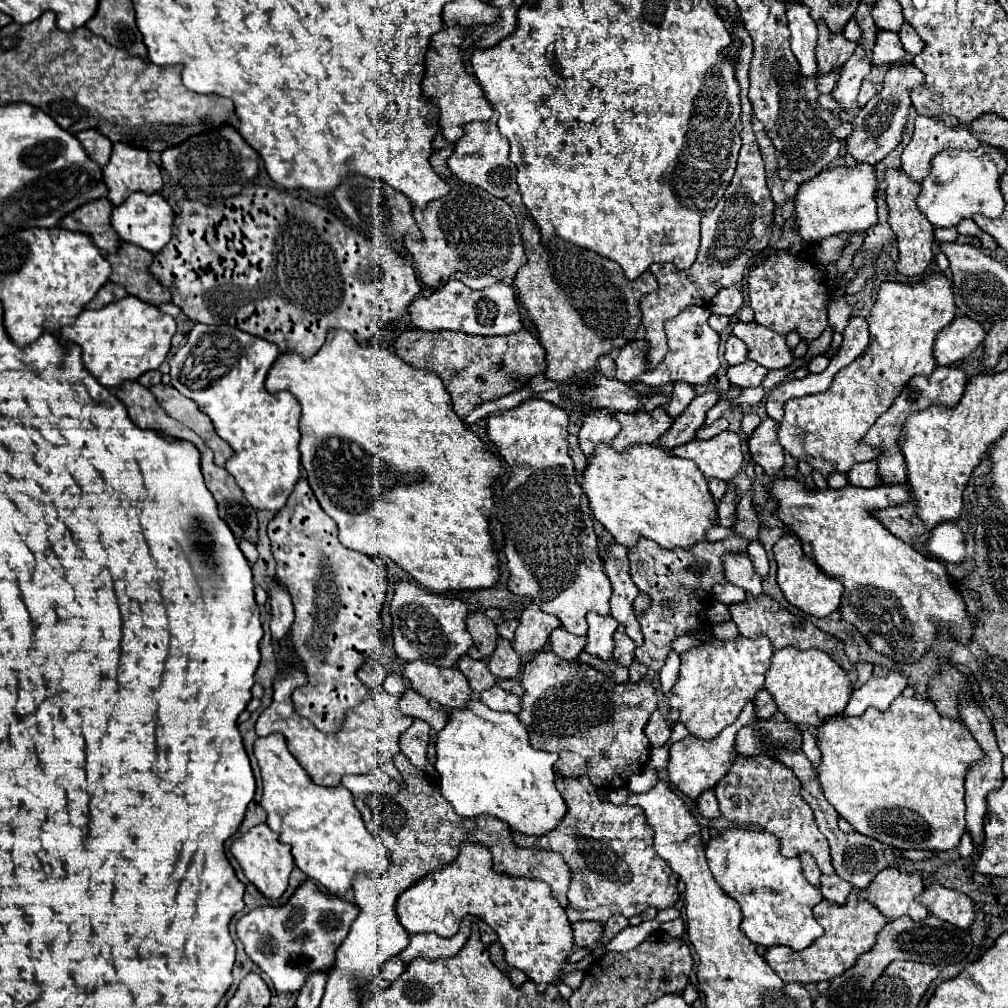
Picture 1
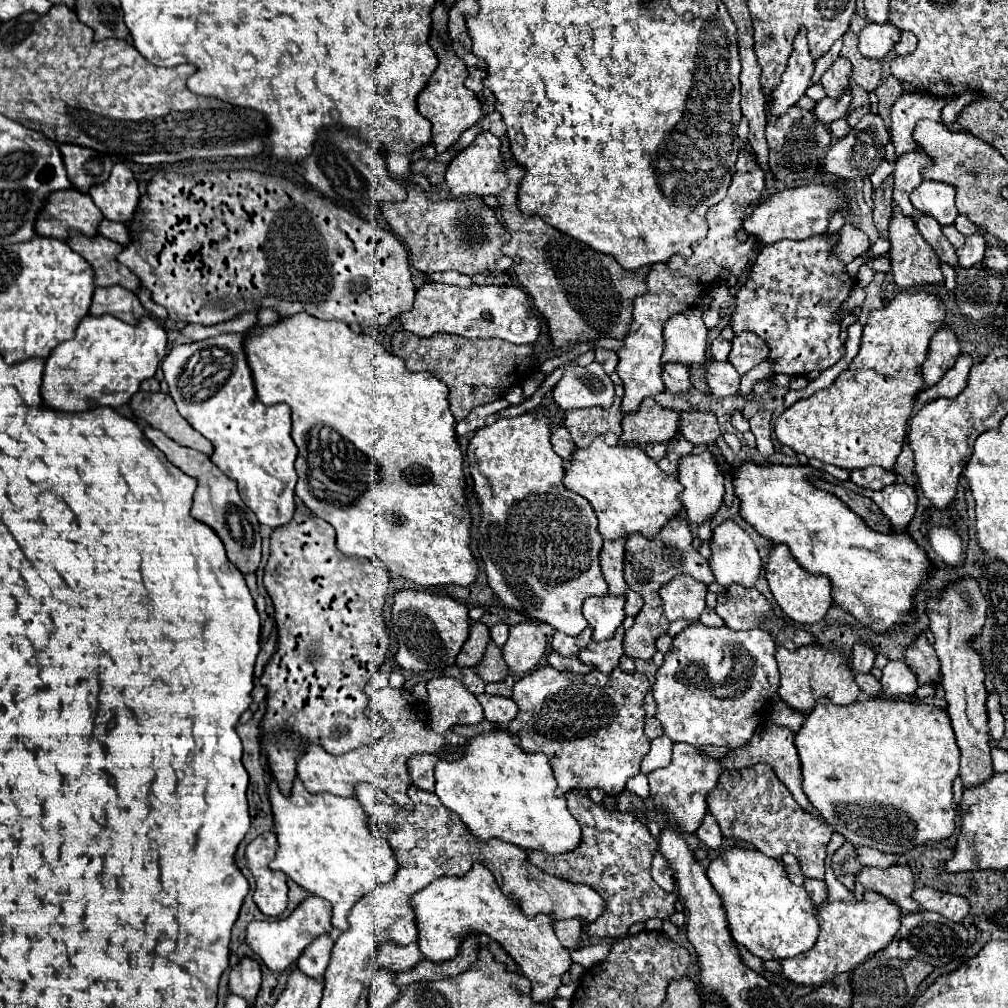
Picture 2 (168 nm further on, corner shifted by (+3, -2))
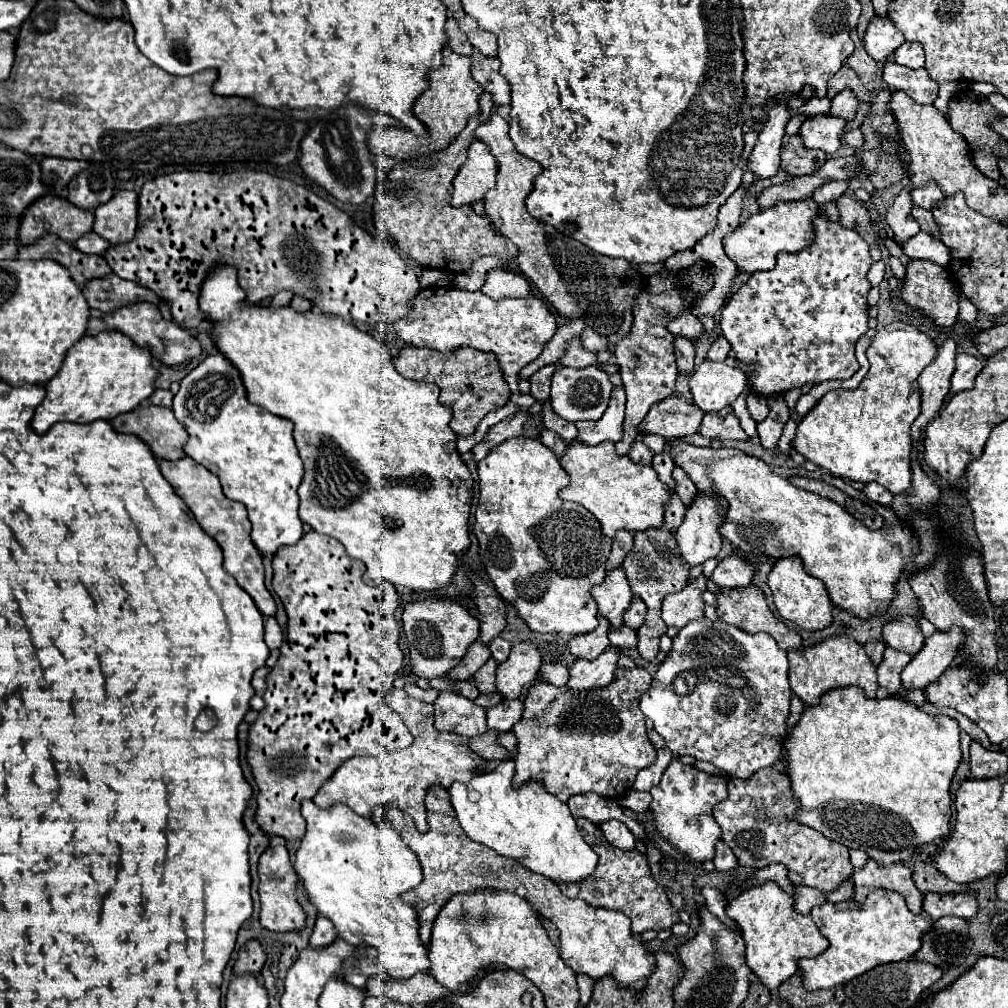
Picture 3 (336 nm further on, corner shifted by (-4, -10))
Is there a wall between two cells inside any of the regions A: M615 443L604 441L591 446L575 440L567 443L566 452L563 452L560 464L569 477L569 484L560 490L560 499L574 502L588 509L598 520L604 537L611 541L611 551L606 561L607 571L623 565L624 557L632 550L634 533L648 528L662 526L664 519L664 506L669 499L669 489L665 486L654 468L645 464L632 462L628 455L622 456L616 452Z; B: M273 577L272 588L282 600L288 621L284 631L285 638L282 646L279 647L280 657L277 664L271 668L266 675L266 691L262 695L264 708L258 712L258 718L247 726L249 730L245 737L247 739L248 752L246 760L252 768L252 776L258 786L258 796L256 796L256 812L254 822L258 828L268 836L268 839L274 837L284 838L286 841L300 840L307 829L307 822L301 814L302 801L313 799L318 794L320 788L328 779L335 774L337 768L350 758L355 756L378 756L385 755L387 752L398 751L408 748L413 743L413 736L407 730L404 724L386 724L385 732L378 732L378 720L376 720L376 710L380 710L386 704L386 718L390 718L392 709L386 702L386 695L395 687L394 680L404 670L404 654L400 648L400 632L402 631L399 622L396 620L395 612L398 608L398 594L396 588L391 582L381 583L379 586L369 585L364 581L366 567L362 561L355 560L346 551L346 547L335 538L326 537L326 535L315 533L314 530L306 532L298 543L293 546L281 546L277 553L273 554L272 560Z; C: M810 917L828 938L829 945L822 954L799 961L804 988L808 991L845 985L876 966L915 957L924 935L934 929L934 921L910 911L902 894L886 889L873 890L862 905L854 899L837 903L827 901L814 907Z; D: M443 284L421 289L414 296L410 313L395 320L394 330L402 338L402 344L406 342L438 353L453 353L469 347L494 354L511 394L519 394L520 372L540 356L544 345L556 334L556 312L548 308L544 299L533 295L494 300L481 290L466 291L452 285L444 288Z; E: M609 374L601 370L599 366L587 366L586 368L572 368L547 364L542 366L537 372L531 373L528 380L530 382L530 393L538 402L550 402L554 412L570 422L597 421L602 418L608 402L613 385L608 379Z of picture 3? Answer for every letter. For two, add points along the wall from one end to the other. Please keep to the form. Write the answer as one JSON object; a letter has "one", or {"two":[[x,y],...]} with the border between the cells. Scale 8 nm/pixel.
{"A":{"two":[[633,533],[626,529],[620,529],[610,540]]},"B":"one","C":"one","D":"one","E":{"two":[[559,366],[550,378],[549,400]]}}

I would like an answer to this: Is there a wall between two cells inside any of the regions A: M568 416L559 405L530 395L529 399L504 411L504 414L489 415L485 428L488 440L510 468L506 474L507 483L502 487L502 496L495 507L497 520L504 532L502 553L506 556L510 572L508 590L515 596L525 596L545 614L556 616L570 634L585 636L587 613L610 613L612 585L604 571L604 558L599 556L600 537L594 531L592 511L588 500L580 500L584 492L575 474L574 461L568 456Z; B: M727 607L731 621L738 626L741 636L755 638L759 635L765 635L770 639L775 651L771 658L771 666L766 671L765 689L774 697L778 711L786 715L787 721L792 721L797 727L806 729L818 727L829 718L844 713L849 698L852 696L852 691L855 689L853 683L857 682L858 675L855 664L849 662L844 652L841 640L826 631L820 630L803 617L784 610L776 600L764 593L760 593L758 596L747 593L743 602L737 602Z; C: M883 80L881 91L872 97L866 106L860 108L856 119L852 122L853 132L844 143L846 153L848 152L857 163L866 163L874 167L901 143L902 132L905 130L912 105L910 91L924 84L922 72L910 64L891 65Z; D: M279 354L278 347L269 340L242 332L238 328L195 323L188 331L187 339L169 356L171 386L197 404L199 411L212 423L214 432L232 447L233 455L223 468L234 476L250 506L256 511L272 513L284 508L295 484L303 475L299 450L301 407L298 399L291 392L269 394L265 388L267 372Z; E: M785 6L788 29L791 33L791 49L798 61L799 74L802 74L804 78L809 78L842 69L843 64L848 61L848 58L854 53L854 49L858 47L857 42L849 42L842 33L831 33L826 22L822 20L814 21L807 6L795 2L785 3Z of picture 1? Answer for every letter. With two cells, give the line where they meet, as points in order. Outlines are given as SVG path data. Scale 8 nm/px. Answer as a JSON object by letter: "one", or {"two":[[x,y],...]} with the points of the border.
{"A":"one","B":{"two":[[775,649],[788,645],[799,649],[819,648],[825,651],[853,682]]},"C":"one","D":"one","E":{"two":[[817,21],[814,55],[819,73]]}}

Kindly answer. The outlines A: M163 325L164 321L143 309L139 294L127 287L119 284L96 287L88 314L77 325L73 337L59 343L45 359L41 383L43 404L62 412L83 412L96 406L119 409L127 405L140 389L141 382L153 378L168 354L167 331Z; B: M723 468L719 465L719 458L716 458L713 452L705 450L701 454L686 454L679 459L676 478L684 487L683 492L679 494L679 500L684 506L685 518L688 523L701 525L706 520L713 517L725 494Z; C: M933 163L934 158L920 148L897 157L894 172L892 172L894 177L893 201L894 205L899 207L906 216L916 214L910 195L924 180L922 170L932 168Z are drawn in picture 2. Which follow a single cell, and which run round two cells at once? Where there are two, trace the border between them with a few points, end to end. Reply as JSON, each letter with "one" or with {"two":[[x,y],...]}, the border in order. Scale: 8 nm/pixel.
{"A":{"two":[[88,314],[108,313],[131,323],[149,315],[162,325]]},"B":"one","C":"one"}

